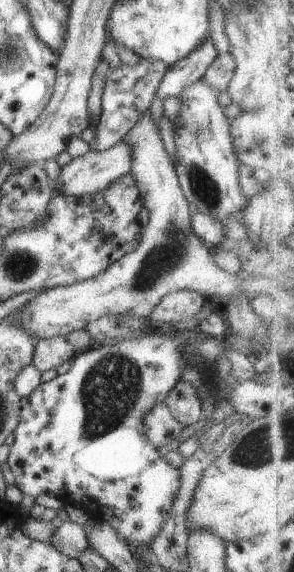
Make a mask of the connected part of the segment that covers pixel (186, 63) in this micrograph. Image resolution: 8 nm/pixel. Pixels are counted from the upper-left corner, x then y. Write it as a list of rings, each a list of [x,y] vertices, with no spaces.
[[[209,39],[197,44],[190,52],[165,70],[157,86],[156,96],[160,100],[169,96],[175,97],[191,82],[202,78],[208,65],[217,54],[218,52]]]

